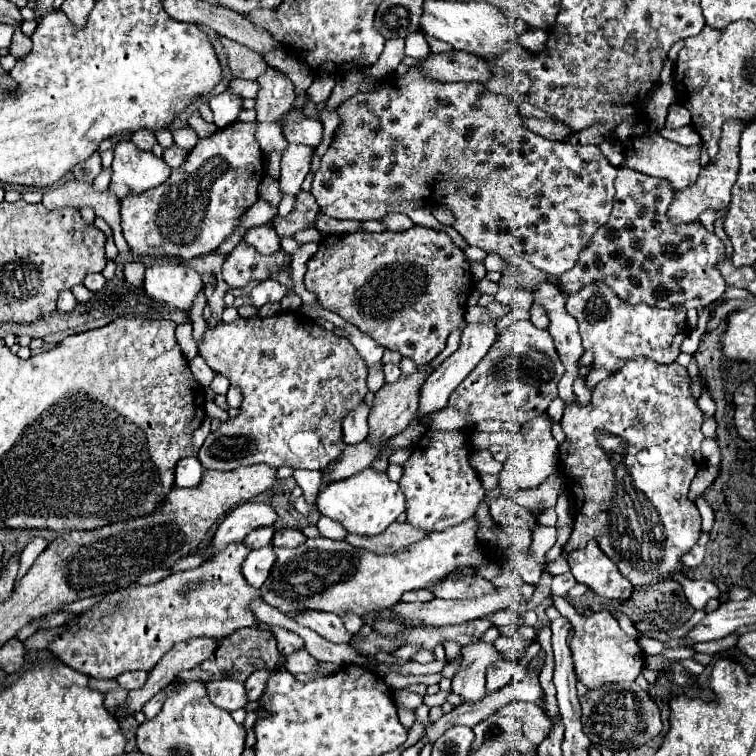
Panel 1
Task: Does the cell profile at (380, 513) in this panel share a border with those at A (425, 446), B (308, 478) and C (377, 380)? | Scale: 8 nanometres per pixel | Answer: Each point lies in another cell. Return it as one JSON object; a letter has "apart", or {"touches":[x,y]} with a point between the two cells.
{"A":{"touches":[404,496]},"B":{"touches":[317,497]},"C":"apart"}

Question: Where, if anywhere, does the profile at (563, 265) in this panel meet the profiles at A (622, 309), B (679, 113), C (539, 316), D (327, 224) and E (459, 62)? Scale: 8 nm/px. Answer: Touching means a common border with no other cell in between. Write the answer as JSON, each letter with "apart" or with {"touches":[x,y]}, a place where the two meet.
{"A":"apart","B":"apart","C":"apart","D":{"touches":[340,219]},"E":{"touches":[447,81]}}

